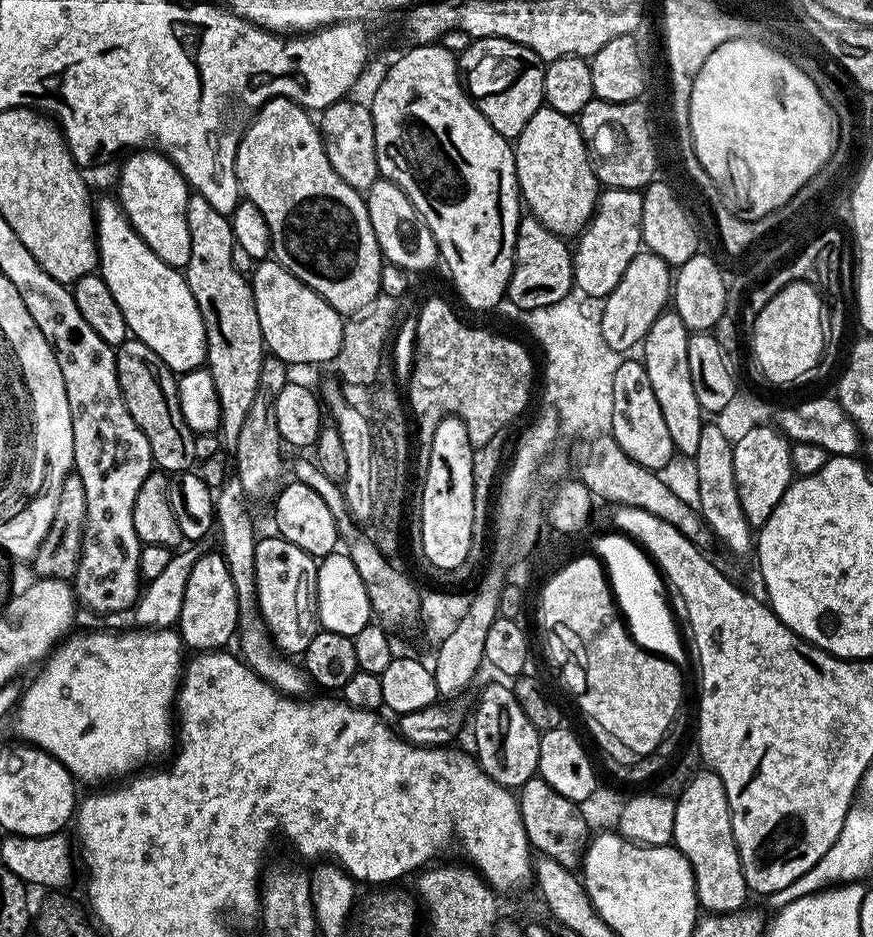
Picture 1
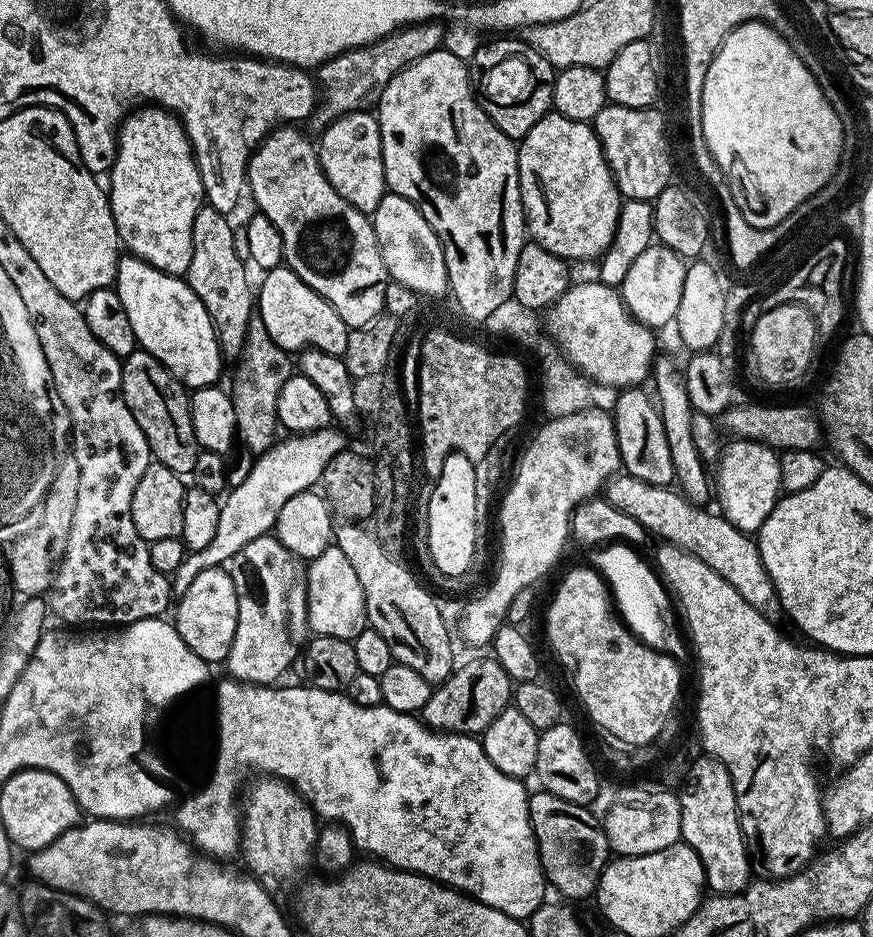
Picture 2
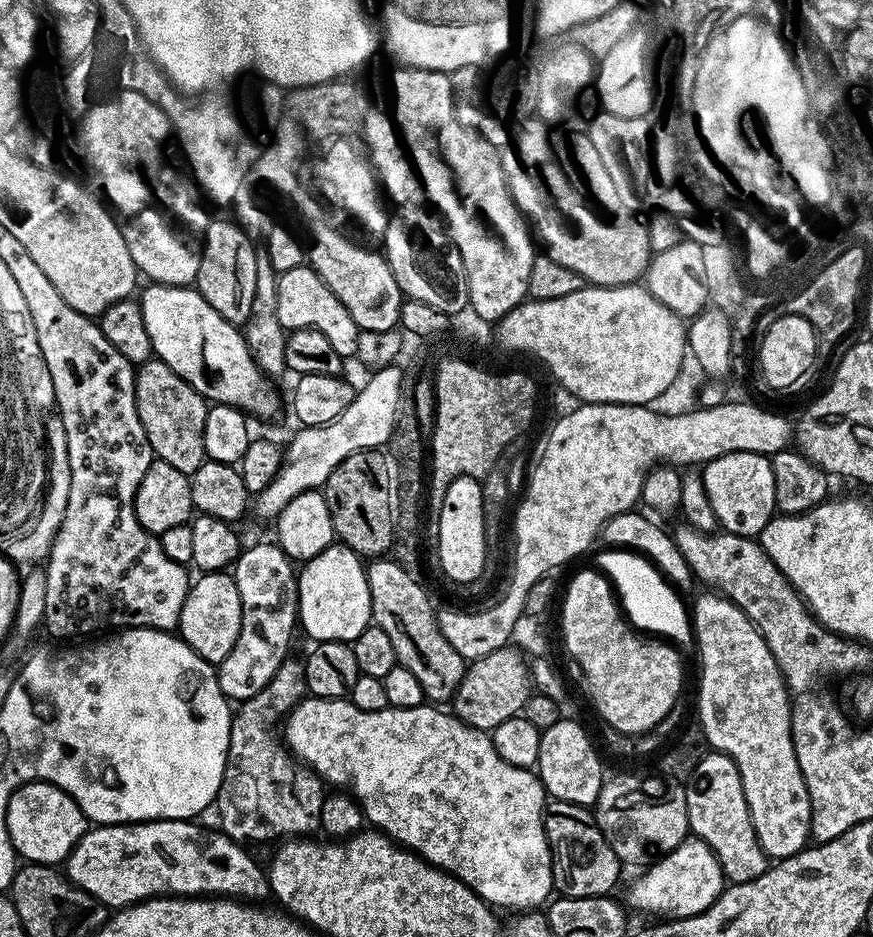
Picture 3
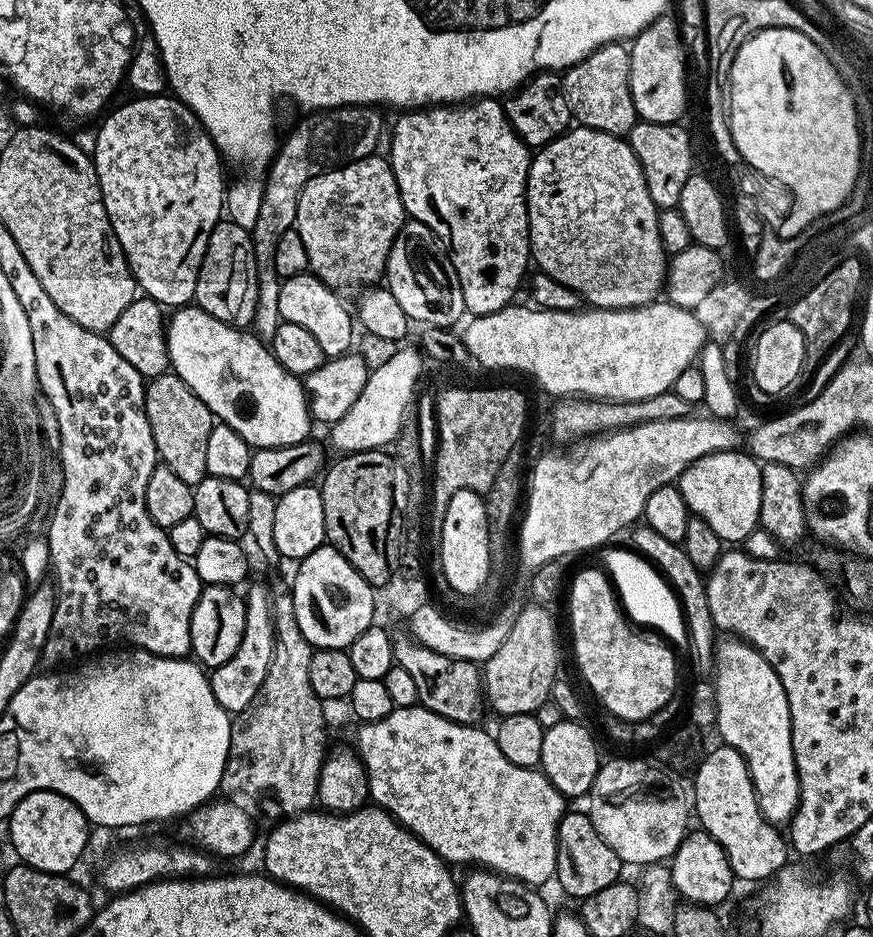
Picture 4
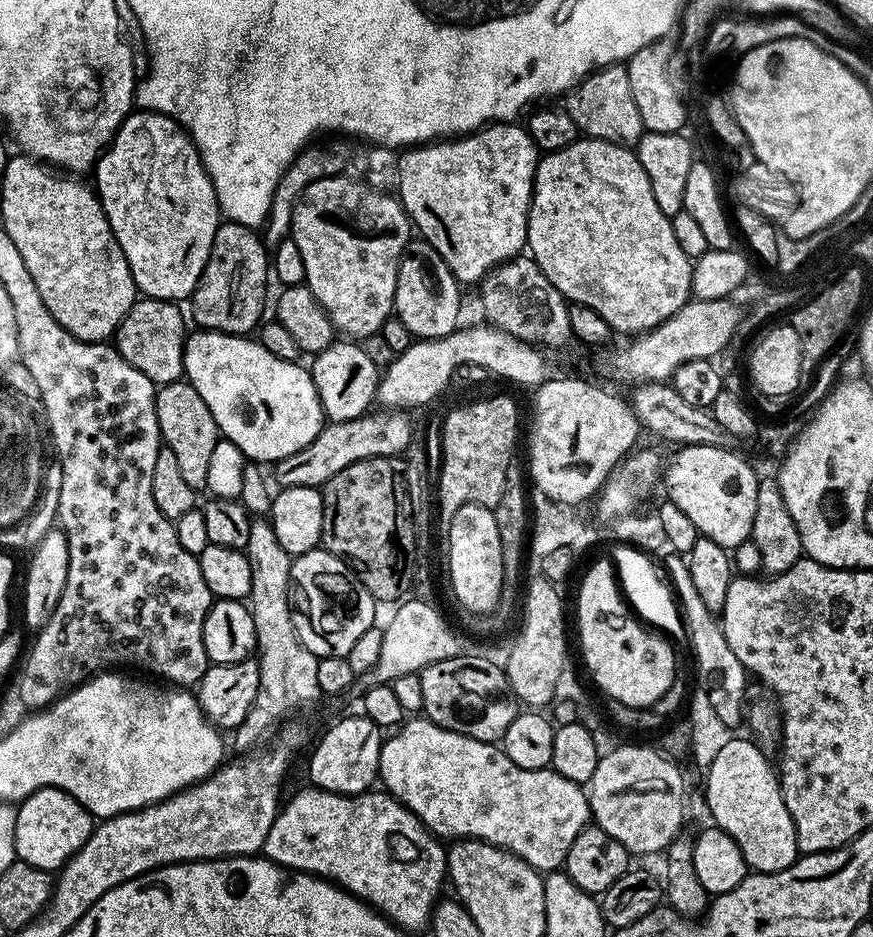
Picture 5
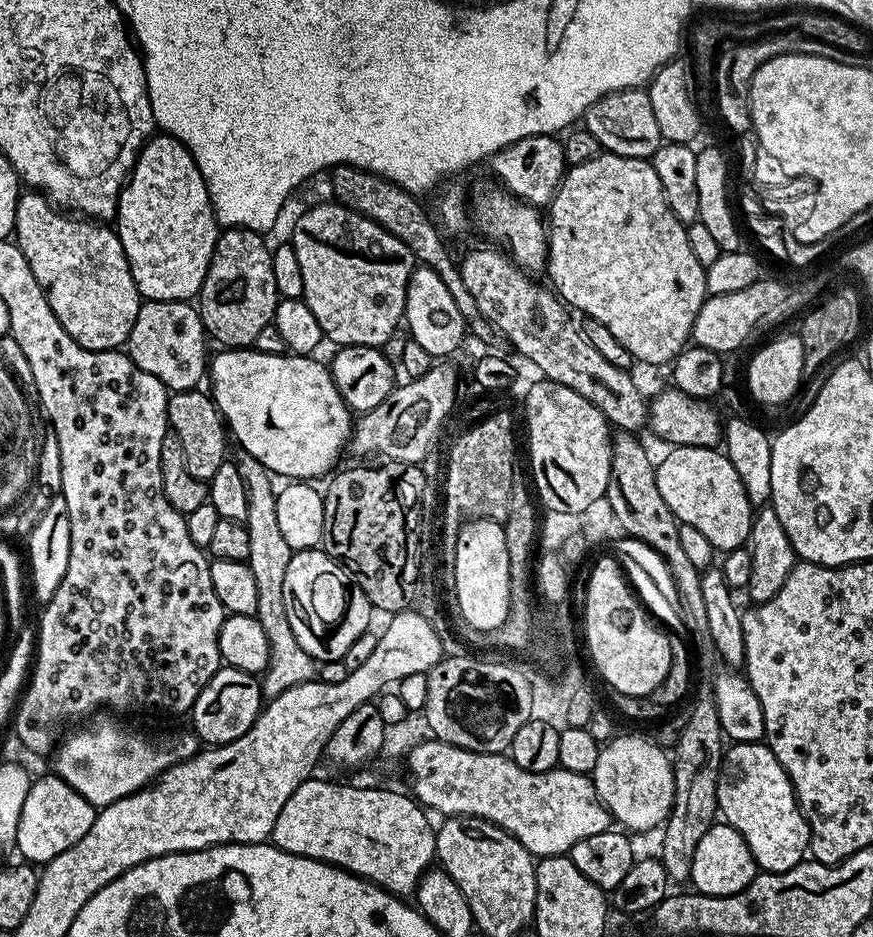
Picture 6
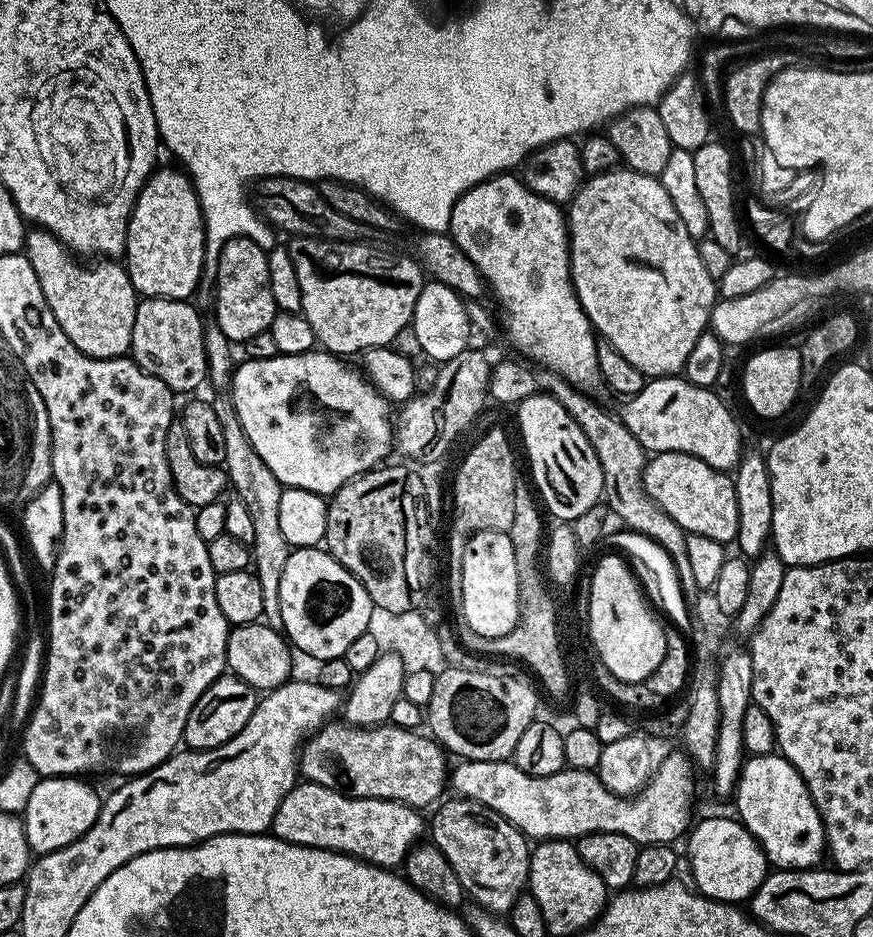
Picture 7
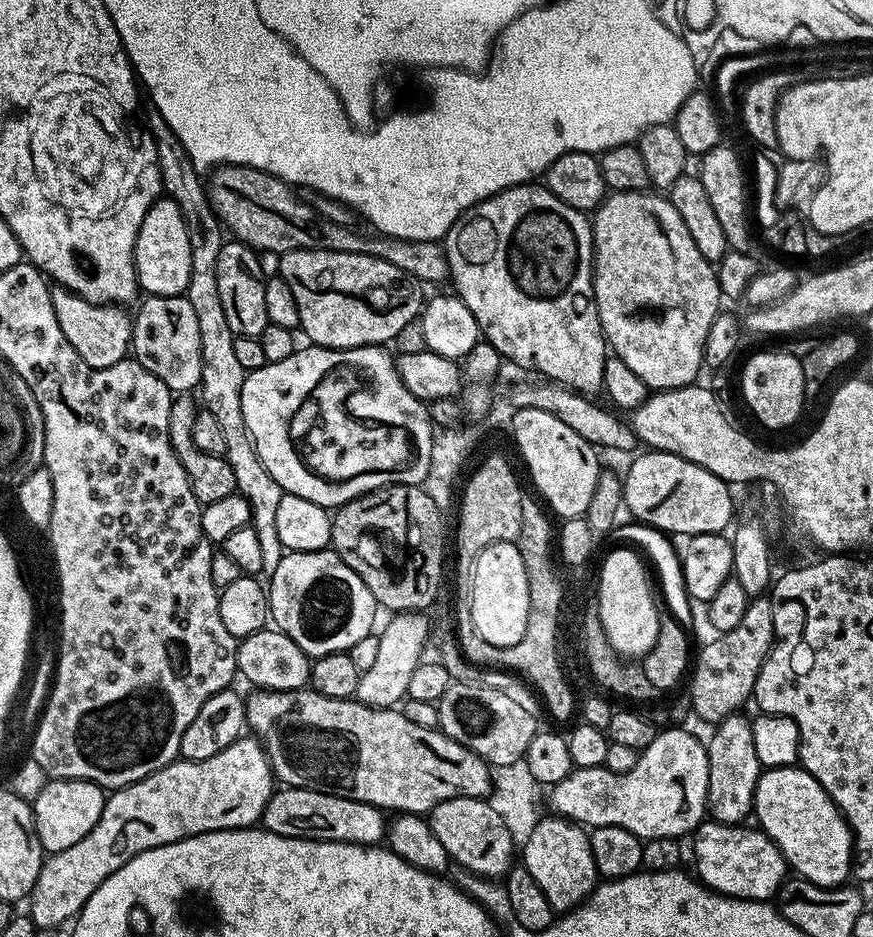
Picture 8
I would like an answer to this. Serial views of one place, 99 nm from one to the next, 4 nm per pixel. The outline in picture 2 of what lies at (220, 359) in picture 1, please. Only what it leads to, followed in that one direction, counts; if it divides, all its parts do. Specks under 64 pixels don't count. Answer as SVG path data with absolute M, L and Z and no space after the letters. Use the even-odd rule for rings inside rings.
M210 206L198 210L192 227L192 251L186 261L186 279L202 306L206 306L213 324L232 324L237 316L240 324L247 326L254 315L254 284L248 281L245 260L238 258L234 250L234 224L228 220L231 219L225 213Z

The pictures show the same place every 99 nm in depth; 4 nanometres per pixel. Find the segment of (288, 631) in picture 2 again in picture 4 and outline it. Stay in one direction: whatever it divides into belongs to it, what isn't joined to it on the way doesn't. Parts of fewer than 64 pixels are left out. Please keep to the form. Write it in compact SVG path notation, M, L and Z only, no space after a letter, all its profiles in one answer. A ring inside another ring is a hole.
M264 584L247 585L248 592L244 596L246 606L246 630L242 630L242 642L238 642L238 650L222 666L211 669L210 679L214 698L218 698L218 706L225 708L229 714L241 712L258 694L266 674L270 670L270 662L276 655L276 635L272 621L272 597L270 588Z

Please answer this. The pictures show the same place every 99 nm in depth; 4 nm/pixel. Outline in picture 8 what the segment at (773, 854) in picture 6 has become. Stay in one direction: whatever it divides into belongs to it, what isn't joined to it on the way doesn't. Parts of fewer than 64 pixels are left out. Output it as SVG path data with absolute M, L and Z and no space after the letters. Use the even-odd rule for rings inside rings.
M765 768L760 773L754 794L754 820L784 855L785 865L797 877L819 888L839 888L849 883L854 863L852 832L835 802L806 769Z

